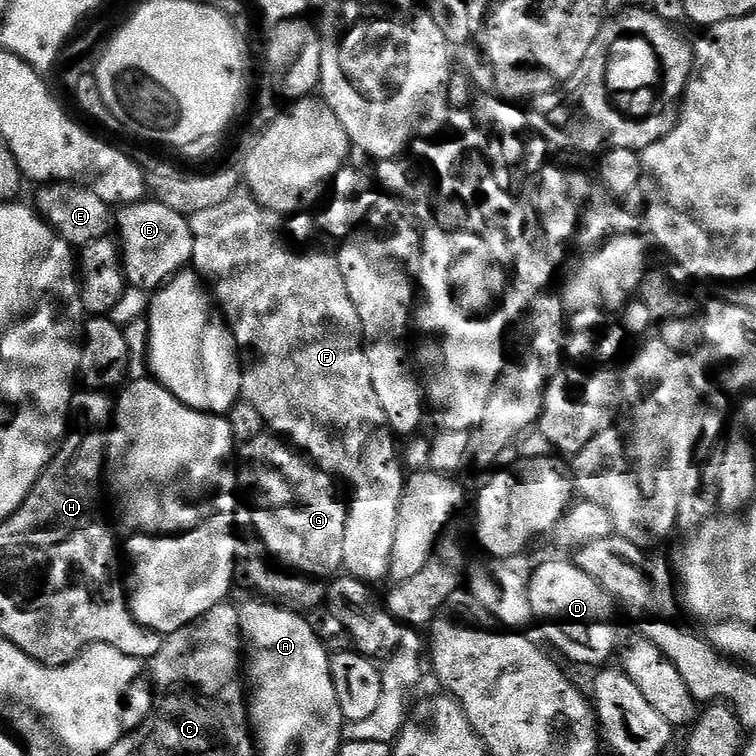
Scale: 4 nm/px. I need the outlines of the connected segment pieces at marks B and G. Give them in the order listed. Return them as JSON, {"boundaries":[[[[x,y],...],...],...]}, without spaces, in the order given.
{"boundaries":[[[[151,198],[125,204],[117,212],[120,213],[114,216],[114,232],[117,232],[124,279],[131,287],[151,294],[167,284],[177,272],[185,271],[191,265],[194,242],[188,225],[189,217]]],[[[275,434],[243,441],[238,448],[238,460],[239,456],[240,464],[244,467],[240,472],[240,488],[252,507],[250,528],[259,536],[269,557],[276,559],[277,556],[284,563],[281,565],[313,578],[328,578],[339,573],[344,567],[342,542],[346,504],[343,499],[336,497],[337,481]]]]}

